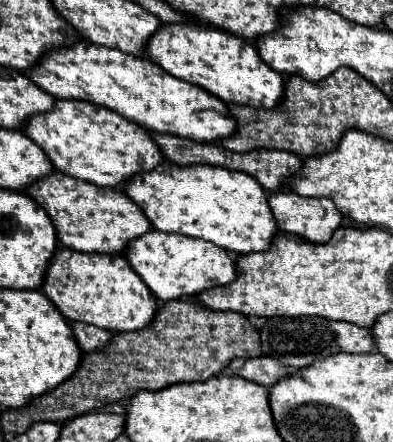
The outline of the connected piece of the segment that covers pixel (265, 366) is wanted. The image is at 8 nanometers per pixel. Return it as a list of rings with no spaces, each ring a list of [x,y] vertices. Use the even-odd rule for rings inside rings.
[[[251,357],[251,359],[243,359],[243,365],[235,373],[247,381],[259,383],[263,387],[271,387],[281,377],[287,377],[287,367],[271,357]]]

